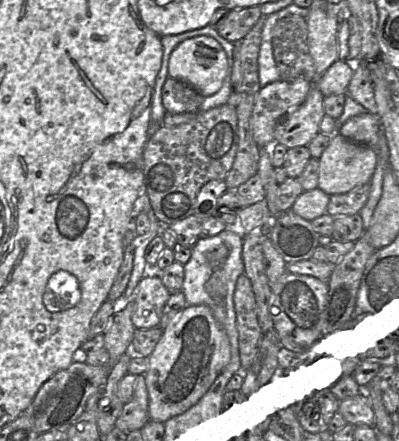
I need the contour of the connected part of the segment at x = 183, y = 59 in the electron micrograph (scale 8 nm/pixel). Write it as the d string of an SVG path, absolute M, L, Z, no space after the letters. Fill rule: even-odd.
M196 36L182 41L174 48L168 62L168 77L190 86L202 97L219 91L227 70L226 52L221 44L210 36Z

